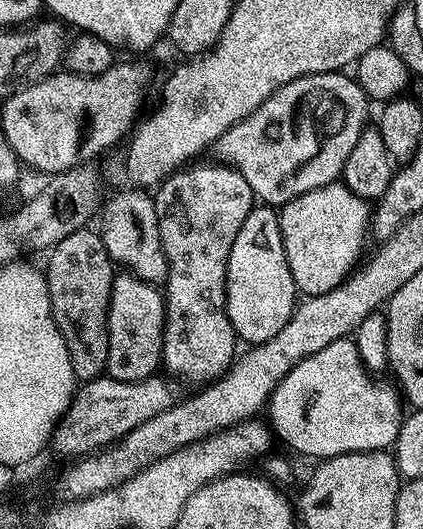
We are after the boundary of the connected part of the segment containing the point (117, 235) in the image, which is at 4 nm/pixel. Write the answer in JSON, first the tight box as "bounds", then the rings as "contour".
{"bounds":[102,188,167,283],"contour":[[[127,188],[124,194],[117,195],[108,206],[105,206],[102,218],[103,243],[112,262],[136,274],[137,277],[144,278],[147,282],[166,283],[167,253],[163,251],[161,244],[154,197],[142,189]]]}

